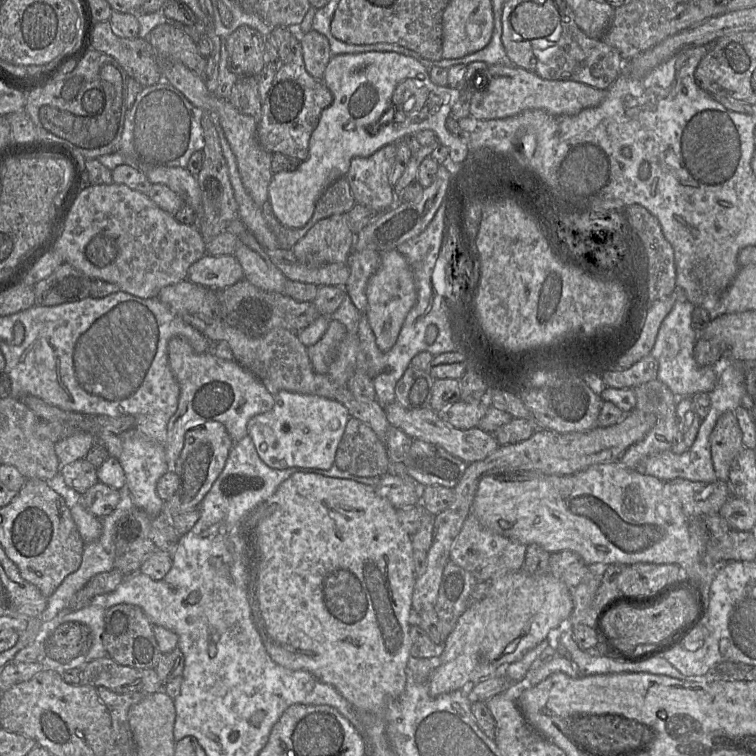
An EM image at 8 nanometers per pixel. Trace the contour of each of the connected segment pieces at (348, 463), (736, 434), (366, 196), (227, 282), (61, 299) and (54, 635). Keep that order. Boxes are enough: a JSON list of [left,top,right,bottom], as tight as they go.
[[335,417,390,477],[710,412,744,482],[346,144,395,213],[187,254,244,290],[34,262,93,306],[45,622,92,664]]

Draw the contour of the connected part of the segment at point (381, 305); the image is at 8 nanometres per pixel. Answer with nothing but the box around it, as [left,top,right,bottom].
[363,249,417,352]

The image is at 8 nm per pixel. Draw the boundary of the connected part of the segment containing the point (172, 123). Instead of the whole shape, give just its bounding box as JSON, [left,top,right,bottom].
[120,79,205,175]

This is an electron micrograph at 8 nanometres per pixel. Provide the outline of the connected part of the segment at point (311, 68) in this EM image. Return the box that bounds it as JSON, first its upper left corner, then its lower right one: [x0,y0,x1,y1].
[299,30,333,80]

